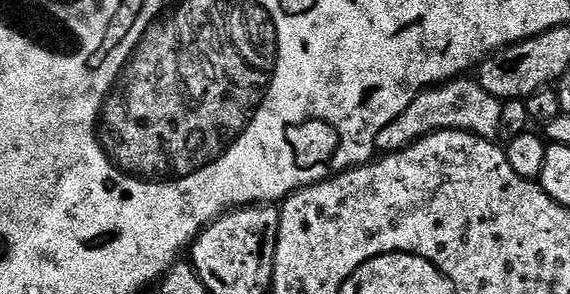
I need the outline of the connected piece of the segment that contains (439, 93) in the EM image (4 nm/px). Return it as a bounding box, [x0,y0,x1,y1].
[375,78,503,154]

